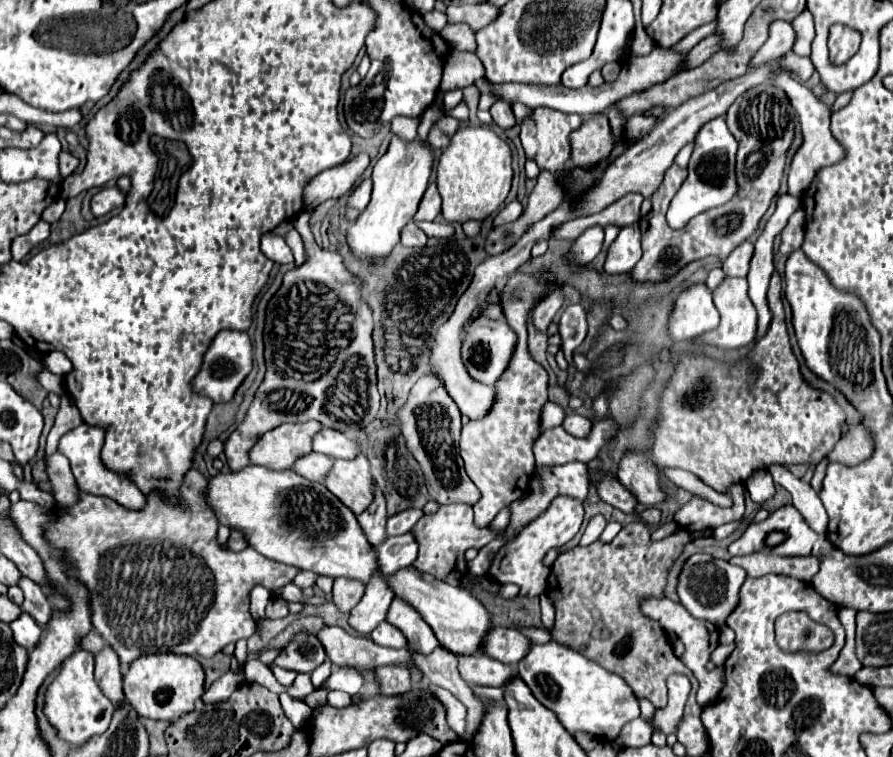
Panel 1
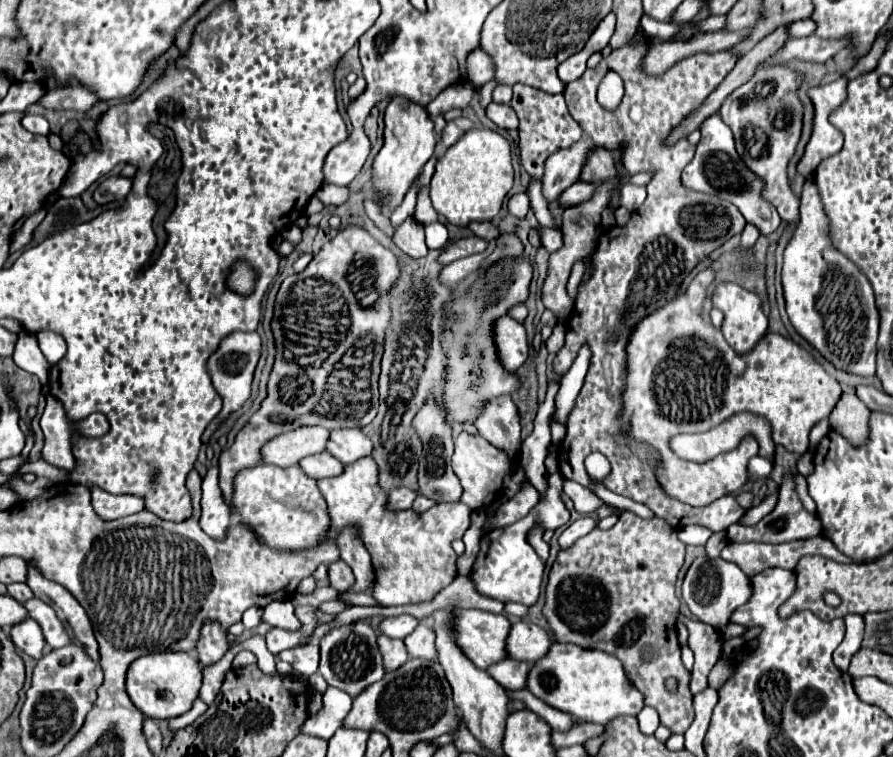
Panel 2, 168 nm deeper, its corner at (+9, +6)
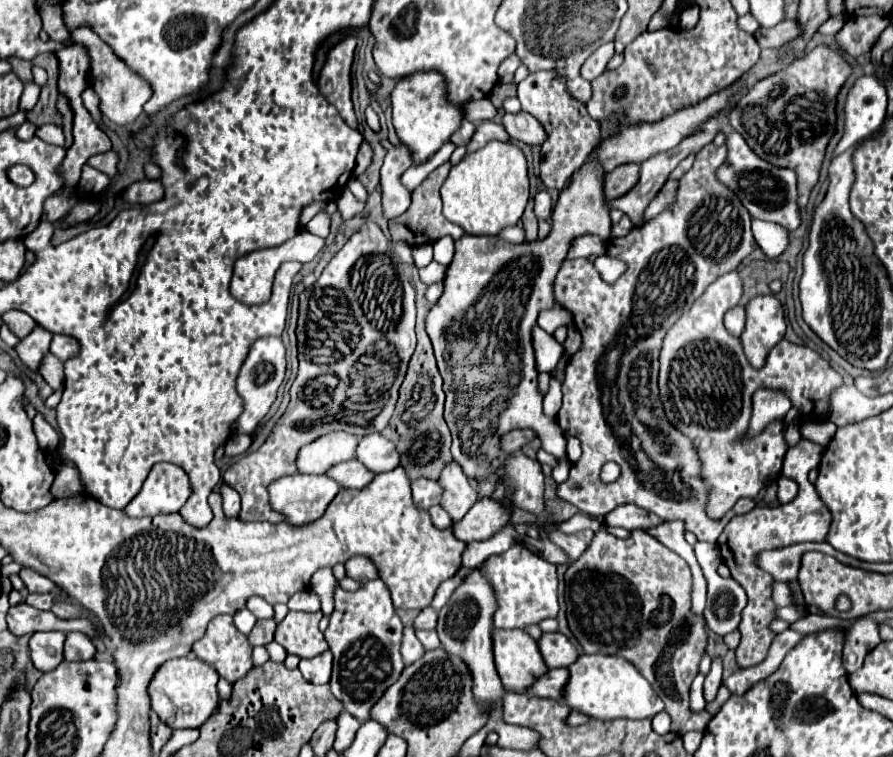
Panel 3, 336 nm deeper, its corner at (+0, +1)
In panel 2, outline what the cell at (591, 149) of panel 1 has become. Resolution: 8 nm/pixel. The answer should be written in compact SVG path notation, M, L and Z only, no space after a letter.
M594 146L586 156L586 162L580 172L580 180L600 182L600 180L614 178L614 176L616 176L616 166L614 166L614 158L610 150L602 146Z

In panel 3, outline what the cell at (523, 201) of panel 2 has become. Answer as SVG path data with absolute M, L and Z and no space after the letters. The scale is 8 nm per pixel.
M539 191L535 195L535 215L539 219L547 219L551 215L551 207L553 207L553 199L547 191Z

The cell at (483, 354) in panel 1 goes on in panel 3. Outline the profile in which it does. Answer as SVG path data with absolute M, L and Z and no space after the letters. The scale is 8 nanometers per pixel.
M535 327L533 331L533 347L535 347L539 371L551 373L563 355L563 347L555 341L553 335L545 333L541 327Z

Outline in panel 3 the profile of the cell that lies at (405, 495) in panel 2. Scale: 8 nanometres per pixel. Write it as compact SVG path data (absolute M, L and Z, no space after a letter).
M419 477L411 483L413 487L413 501L417 503L417 507L421 509L429 509L433 505L441 503L441 495L443 495L443 487L439 481L431 481L425 477Z

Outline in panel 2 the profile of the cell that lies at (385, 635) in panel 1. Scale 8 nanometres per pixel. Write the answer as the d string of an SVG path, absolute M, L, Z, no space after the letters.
M400 614L400 616L390 616L390 618L384 618L380 624L378 624L378 630L380 634L388 636L388 638L406 638L414 628L418 626L418 620L410 614Z

